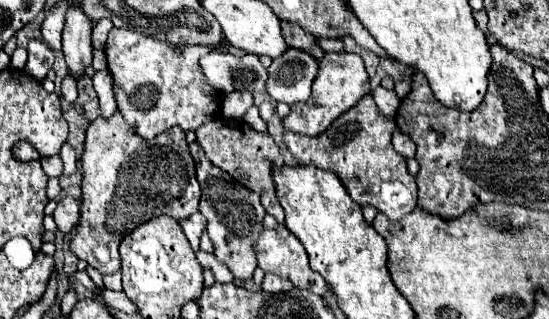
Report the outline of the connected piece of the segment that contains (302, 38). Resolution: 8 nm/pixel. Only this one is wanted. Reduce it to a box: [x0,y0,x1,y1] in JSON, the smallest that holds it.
[281,20,325,60]

